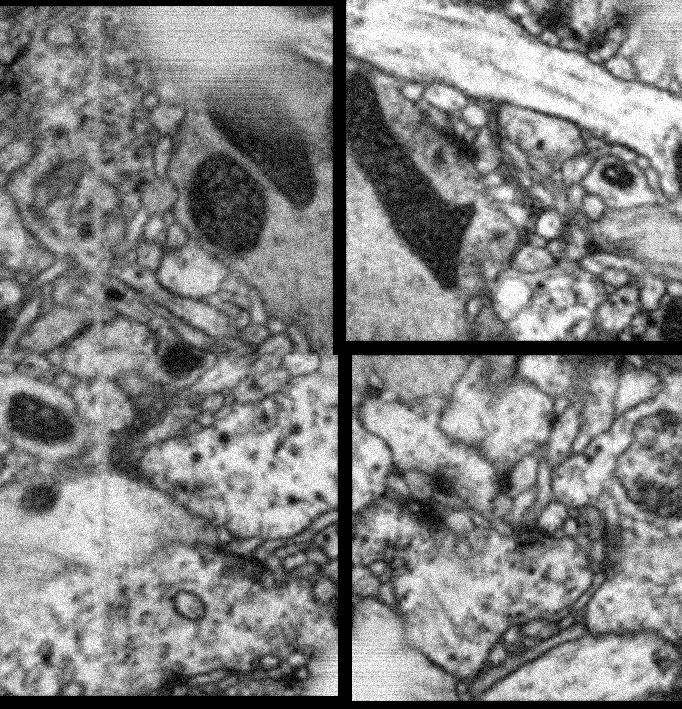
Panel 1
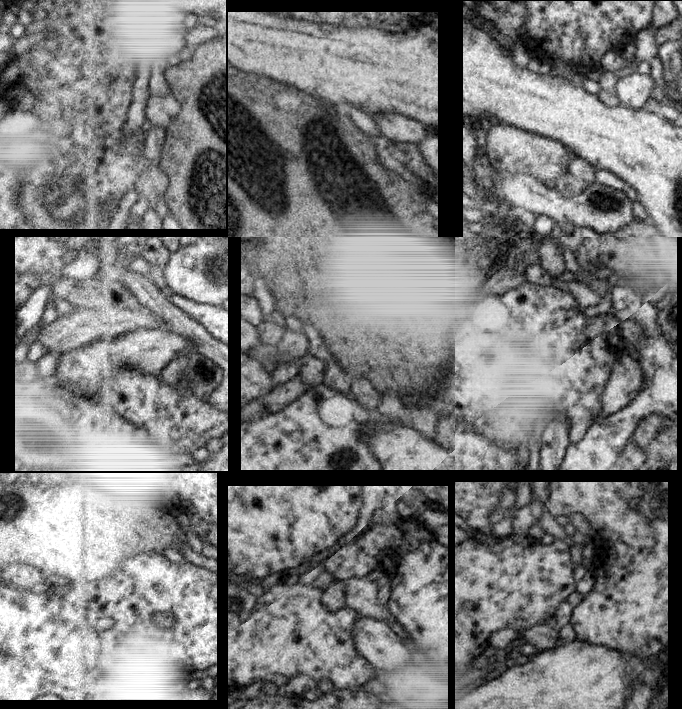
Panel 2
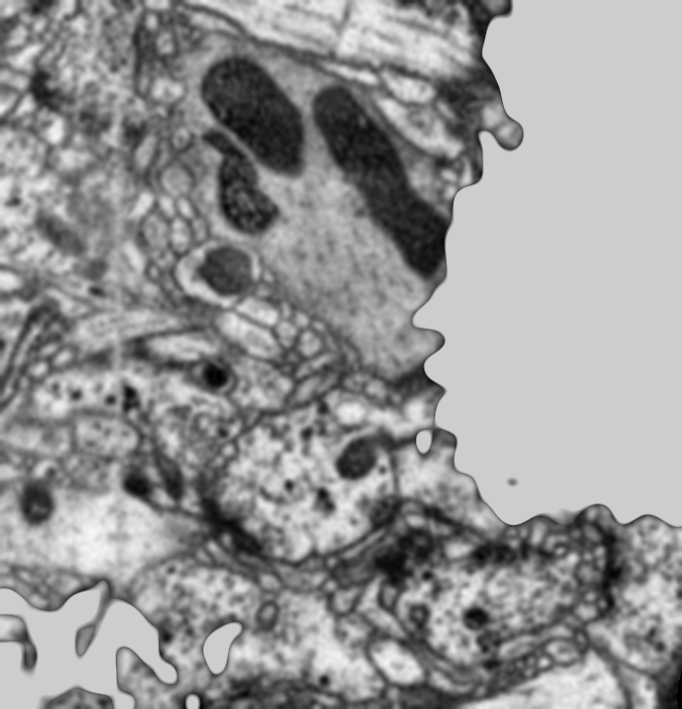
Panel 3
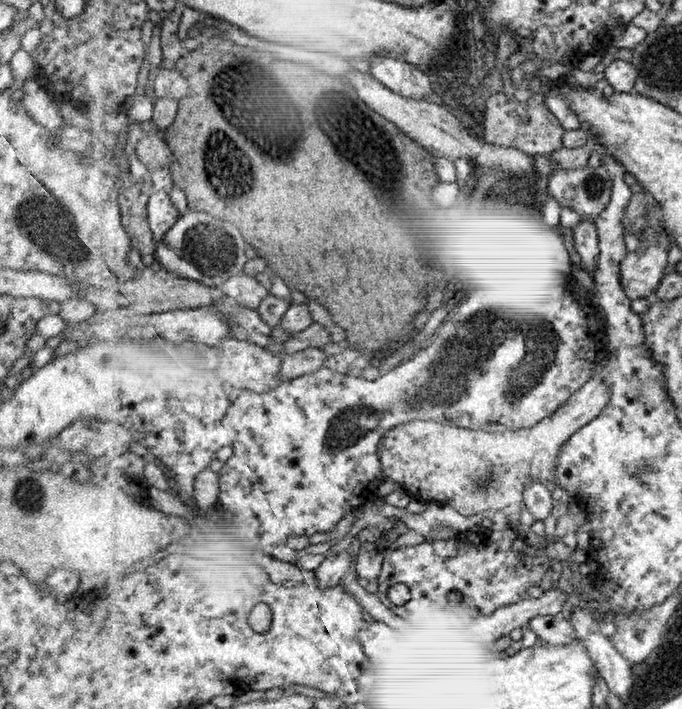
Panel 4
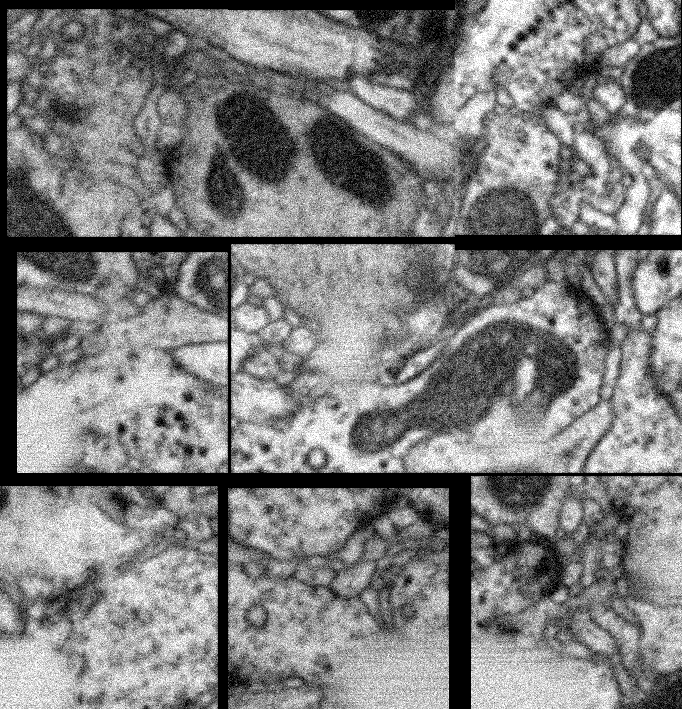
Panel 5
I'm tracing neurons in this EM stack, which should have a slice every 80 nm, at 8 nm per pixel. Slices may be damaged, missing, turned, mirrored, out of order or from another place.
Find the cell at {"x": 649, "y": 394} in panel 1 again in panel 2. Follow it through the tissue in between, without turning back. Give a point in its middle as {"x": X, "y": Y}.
{"x": 627, "y": 383}

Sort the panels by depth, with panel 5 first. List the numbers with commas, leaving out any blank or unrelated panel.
5, 4, 3, 2, 1

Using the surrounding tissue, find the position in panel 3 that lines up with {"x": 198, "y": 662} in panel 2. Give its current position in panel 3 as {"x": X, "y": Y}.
{"x": 207, "y": 693}

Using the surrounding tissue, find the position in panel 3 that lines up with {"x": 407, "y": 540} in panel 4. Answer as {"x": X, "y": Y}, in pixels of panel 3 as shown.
{"x": 425, "y": 562}

